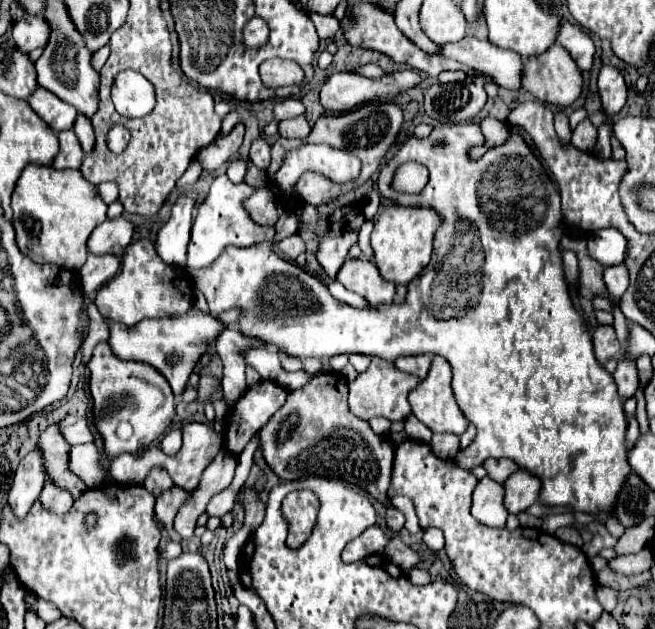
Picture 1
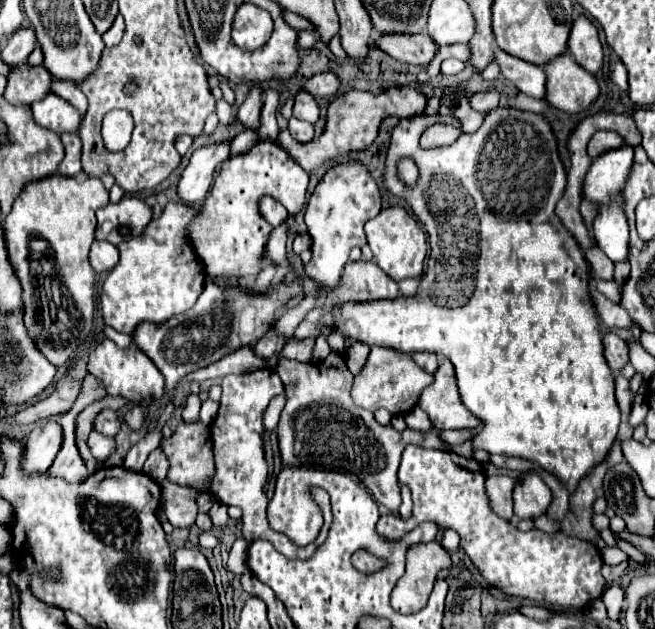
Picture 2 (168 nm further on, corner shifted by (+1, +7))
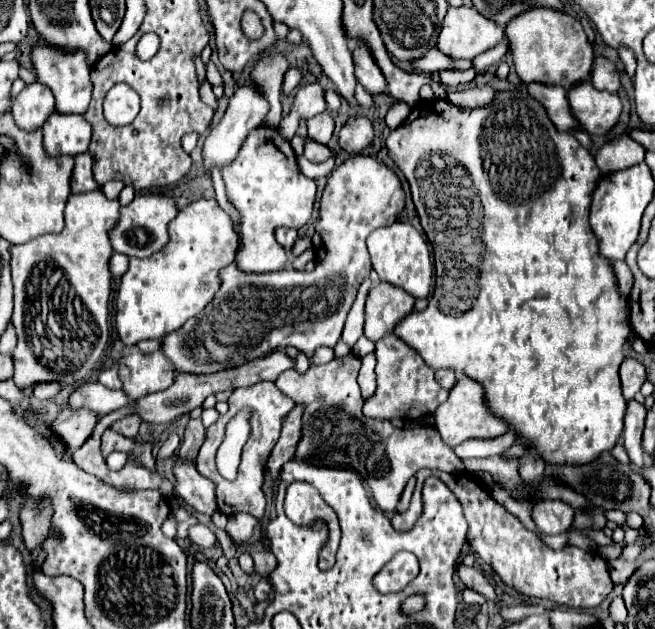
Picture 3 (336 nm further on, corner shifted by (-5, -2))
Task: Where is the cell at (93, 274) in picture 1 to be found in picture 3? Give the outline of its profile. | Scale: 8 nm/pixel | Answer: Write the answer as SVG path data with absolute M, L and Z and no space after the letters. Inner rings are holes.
M114 254L112 260L110 260L110 270L112 270L112 276L114 278L120 278L128 270L128 256Z

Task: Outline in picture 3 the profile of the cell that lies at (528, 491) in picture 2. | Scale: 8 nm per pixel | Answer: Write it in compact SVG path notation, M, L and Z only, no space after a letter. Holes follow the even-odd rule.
M540 500L534 504L532 518L542 534L562 534L574 524L576 510L562 500Z

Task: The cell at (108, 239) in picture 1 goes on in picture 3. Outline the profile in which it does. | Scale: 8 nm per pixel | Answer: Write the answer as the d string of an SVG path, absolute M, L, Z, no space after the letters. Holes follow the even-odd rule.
M136 194L136 198L120 208L120 222L112 230L112 248L120 254L126 254L130 258L148 258L154 252L162 250L170 236L168 236L168 224L176 218L178 208L176 200L162 194Z

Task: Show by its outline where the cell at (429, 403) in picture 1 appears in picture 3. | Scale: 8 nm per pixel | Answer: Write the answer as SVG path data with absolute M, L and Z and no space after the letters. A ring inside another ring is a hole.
M462 376L458 384L450 390L450 396L444 404L438 406L436 410L436 430L442 436L444 444L450 448L456 448L462 440L474 440L474 438L496 438L502 436L510 424L498 416L494 416L488 406L486 406L486 396L484 396L484 386L480 382L474 382L468 376Z

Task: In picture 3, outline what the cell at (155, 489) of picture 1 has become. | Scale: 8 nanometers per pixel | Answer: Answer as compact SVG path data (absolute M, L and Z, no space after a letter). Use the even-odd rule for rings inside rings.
M170 434L168 440L162 444L162 448L158 450L158 460L166 460L166 458L170 458L170 456L178 450L178 446L180 446L180 438L178 438L178 434Z

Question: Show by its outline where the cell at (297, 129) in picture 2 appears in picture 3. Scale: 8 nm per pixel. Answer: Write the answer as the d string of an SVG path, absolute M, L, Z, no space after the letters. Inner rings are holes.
M306 140L306 148L304 148L304 156L308 158L308 160L312 160L312 162L324 162L324 160L328 160L330 156L332 156L332 152L330 152L330 148L328 146L322 146L322 144L316 144L314 140Z

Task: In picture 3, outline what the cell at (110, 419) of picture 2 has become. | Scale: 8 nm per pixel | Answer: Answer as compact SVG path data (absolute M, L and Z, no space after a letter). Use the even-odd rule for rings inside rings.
M128 414L128 416L124 416L122 420L114 422L114 424L112 424L112 428L114 428L116 432L124 434L126 438L134 438L134 436L138 434L140 422L142 422L142 418L140 418L138 414Z

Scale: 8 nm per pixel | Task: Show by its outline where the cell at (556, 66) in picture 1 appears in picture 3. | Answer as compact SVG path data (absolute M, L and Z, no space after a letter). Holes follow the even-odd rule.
M588 82L572 88L568 92L568 100L576 120L588 134L608 134L618 124L622 114L622 102L618 94L600 92Z

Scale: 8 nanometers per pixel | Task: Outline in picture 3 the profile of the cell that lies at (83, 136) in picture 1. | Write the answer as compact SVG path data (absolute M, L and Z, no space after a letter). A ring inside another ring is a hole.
M38 40L32 46L30 52L32 68L40 84L46 84L54 98L56 98L56 110L60 114L84 114L88 108L88 102L92 98L92 82L90 82L90 66L86 60L86 54L82 50L62 50L58 46L52 46L48 42Z

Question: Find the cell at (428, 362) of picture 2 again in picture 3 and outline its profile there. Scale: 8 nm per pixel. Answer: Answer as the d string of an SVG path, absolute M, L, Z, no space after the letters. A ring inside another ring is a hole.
M438 370L436 372L436 380L442 384L442 388L450 390L456 384L456 374L452 370Z

